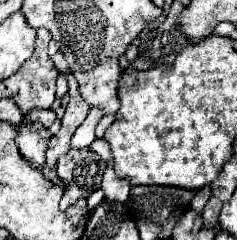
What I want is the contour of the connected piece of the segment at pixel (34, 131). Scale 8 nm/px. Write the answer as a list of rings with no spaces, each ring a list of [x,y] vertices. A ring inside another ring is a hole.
[[[21,124],[19,134],[17,134],[17,146],[21,156],[37,170],[43,170],[45,166],[45,152],[49,146],[51,134],[43,126],[25,126]]]

